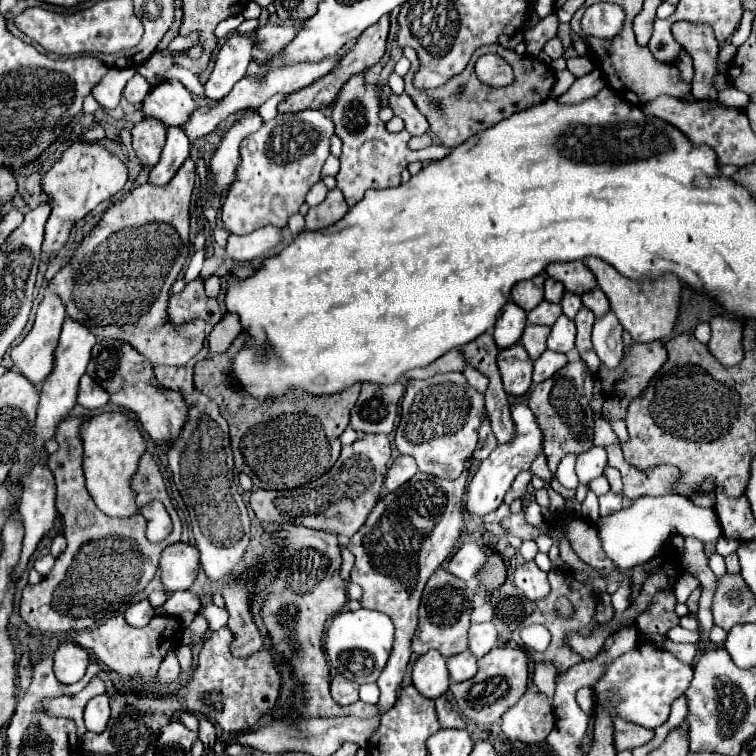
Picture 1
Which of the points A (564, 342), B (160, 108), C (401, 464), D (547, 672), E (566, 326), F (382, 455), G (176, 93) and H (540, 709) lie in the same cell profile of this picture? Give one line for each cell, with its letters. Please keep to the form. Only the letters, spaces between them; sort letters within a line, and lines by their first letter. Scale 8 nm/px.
A E
B G
C
D
F
H

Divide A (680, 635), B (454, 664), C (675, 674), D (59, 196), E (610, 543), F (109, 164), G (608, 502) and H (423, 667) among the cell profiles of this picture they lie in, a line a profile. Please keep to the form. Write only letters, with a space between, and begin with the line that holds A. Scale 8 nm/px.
A
B
C
D F
E
G
H

